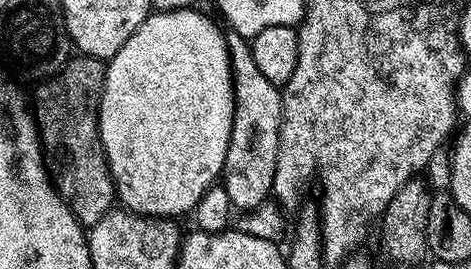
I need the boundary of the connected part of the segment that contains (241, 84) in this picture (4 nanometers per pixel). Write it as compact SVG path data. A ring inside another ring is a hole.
M226 33L229 63L233 73L233 123L225 157L223 185L231 196L234 211L253 212L270 201L275 180L275 164L281 143L281 90L266 80L255 64L250 39Z

